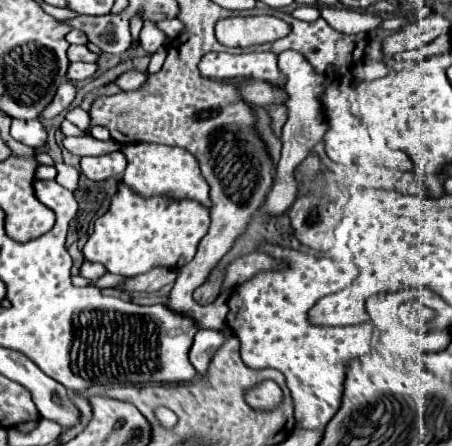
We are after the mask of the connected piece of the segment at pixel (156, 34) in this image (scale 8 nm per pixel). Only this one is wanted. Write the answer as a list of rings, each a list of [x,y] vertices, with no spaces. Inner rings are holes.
[[[145,21],[143,29],[141,29],[141,35],[139,35],[139,41],[141,41],[141,45],[143,45],[145,51],[155,53],[159,47],[165,45],[167,35],[153,21]]]

